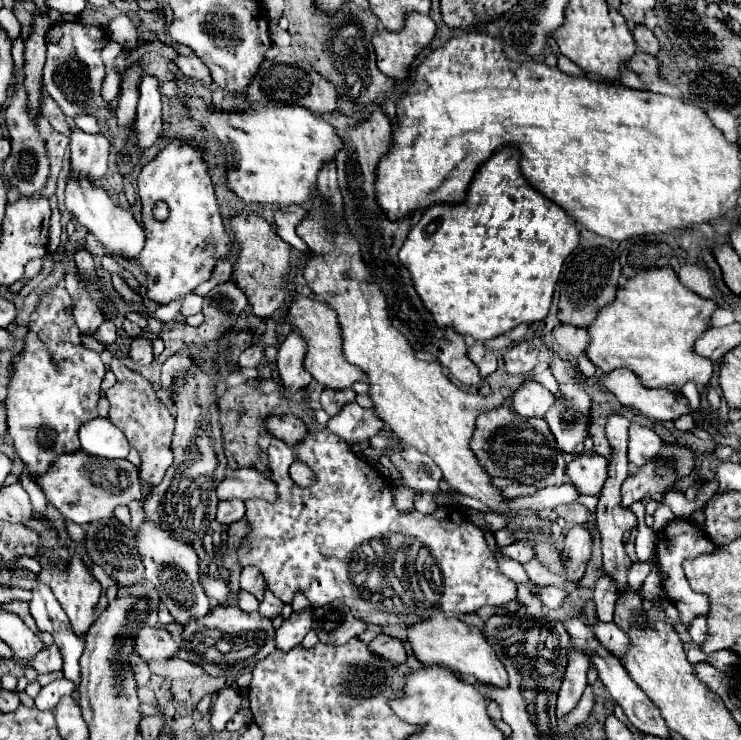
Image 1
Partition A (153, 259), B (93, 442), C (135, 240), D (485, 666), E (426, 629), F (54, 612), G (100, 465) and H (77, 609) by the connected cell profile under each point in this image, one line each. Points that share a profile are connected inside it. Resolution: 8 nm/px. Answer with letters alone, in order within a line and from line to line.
A
B
C
D E
F
G
H

